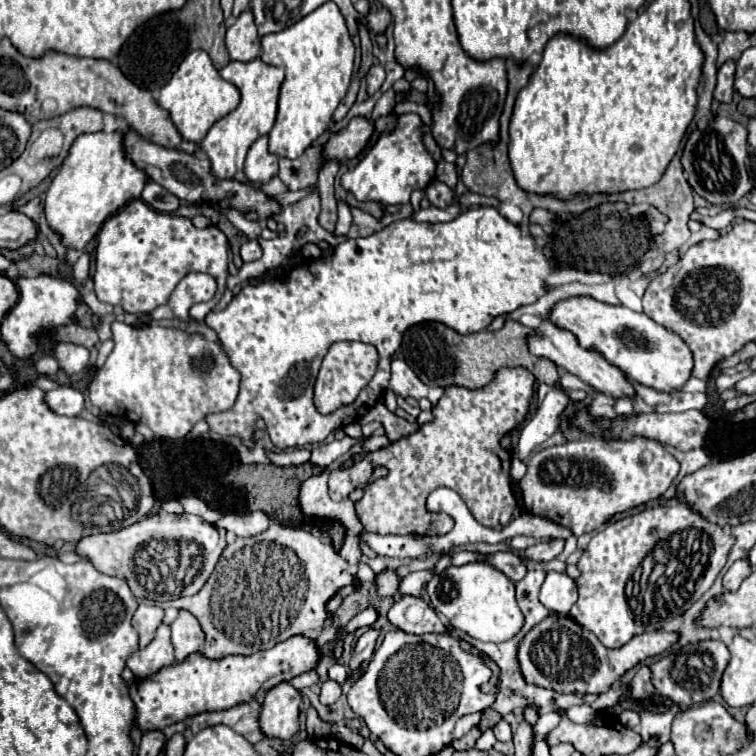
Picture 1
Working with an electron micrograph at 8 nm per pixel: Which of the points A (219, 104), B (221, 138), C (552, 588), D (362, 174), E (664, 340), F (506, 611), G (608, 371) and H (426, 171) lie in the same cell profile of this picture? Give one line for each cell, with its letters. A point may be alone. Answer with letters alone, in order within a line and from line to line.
A
B
C
D H
E
F
G

